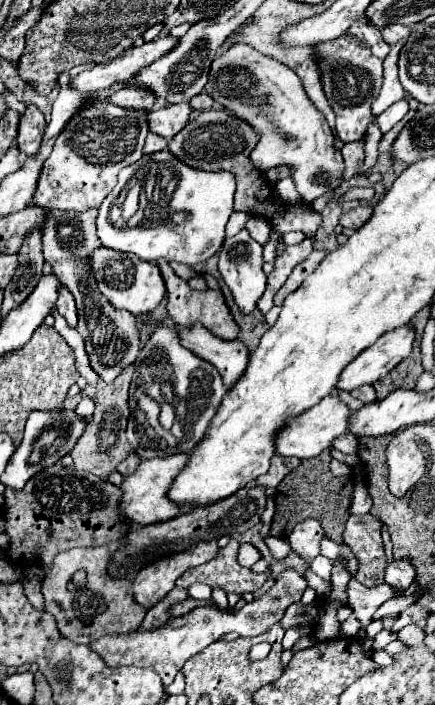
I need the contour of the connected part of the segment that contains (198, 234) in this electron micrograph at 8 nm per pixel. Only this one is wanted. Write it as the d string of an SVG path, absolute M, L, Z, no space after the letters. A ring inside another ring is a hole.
M169 150L143 156L137 164L125 168L119 174L119 182L115 190L103 200L97 216L97 234L105 248L135 254L145 262L155 262L159 258L171 262L177 260L187 266L195 266L211 258L225 240L225 224L233 214L233 196L235 196L235 176L231 172L203 172L195 170L183 162L179 162ZM147 162L167 162L175 174L179 174L179 186L175 186L175 194L171 196L155 196L151 202L151 216L143 218L143 222L129 226L123 220L123 212L117 206L117 198L121 190L127 186L127 178L139 170L139 166Z

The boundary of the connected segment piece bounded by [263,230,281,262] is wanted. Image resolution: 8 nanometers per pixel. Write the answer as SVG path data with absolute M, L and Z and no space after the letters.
M271 230L269 242L267 242L267 246L263 248L263 260L265 260L265 262L271 262L271 260L275 258L275 248L277 248L277 238L279 238L279 236L281 236L279 232Z

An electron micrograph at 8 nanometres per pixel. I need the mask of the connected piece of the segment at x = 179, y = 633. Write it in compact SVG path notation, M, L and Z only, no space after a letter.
M285 570L277 582L257 600L251 604L245 604L239 612L229 610L211 610L197 606L189 614L183 614L175 620L171 620L167 626L151 630L151 632L131 632L125 636L103 636L97 642L91 644L91 648L103 658L103 662L109 668L119 666L141 666L141 668L153 668L165 686L169 686L175 678L175 674L183 668L183 664L205 650L211 642L217 642L227 632L239 632L241 636L259 636L269 626L279 622L287 610L287 606L301 600L303 592L307 588L307 582L303 576L299 576L295 570Z

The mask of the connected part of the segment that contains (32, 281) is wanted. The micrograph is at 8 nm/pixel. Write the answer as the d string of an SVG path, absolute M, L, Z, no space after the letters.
M33 230L25 240L23 246L17 252L19 266L15 270L15 278L11 278L11 284L5 288L5 300L3 300L3 314L13 310L31 294L31 290L37 286L41 274L43 274L43 252L41 252L41 232Z

